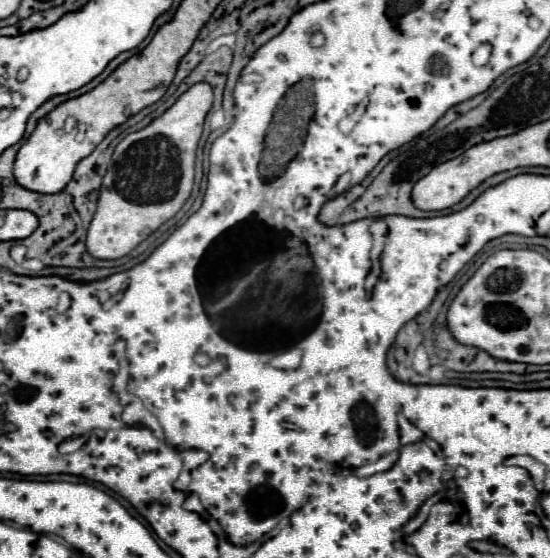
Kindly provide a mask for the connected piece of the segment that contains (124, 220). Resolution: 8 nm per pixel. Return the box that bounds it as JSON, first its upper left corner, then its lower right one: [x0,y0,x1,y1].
[85,83,213,259]

